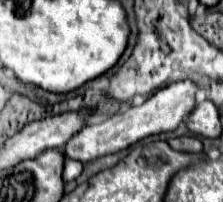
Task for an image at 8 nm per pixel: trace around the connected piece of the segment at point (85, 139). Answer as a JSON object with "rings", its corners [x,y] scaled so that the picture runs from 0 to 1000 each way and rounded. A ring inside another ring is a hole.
{"rings":[[[816,396],[816,406],[780,406],[753,416],[744,436],[717,436],[691,475],[673,475],[646,515],[601,525],[556,545],[547,564],[511,564],[493,584],[475,584],[448,614],[422,624],[377,624],[341,673],[323,673],[296,723],[287,723],[287,772],[314,792],[350,792],[350,802],[413,802],[466,762],[502,762],[529,743],[556,743],[574,723],[592,723],[610,693],[691,673],[691,663],[726,663],[726,653],[771,653],[789,644],[879,535],[879,465],[897,455],[897,426],[870,416],[861,396]]]}

